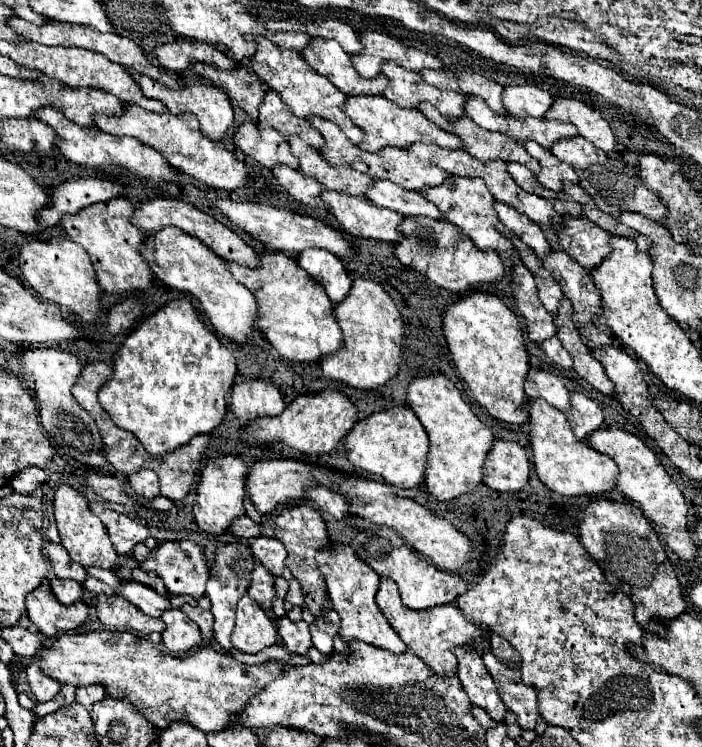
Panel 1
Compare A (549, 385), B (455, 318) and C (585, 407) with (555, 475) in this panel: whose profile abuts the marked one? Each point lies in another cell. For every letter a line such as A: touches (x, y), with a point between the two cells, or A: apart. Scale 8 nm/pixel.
A: touches (547, 403)
B: touches (525, 410)
C: touches (571, 429)

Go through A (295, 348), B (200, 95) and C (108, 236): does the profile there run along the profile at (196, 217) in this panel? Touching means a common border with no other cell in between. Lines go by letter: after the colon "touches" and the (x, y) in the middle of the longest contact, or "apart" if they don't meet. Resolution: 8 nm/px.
A: touches (244, 265)
B: apart
C: touches (133, 224)

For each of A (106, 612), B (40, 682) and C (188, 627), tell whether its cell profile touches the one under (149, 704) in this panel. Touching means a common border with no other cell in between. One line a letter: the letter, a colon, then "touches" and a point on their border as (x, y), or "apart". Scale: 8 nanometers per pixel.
A: touches (132, 632)
B: touches (47, 676)
C: touches (179, 654)

